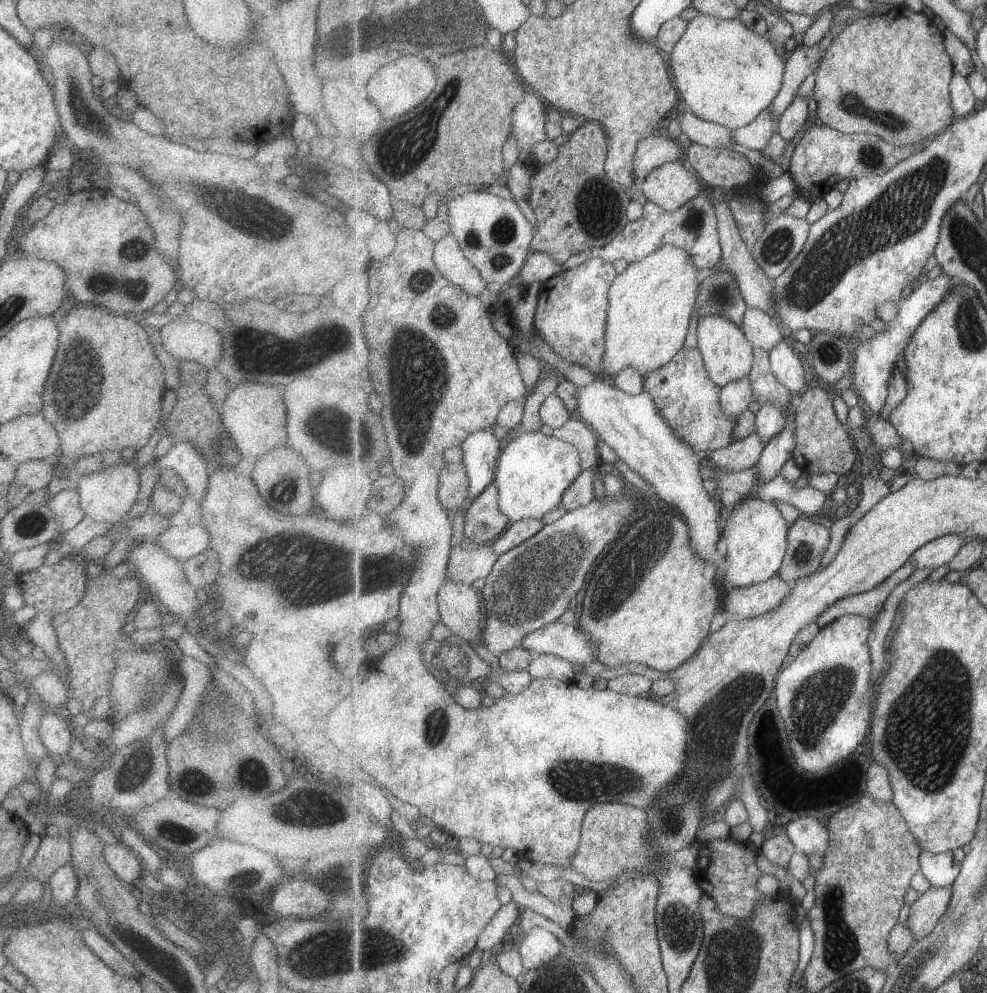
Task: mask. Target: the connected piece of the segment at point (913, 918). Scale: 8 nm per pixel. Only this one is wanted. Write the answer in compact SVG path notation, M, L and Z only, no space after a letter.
M933 887L920 894L912 904L908 918L908 926L914 931L916 938L927 937L945 915L954 894L954 887Z

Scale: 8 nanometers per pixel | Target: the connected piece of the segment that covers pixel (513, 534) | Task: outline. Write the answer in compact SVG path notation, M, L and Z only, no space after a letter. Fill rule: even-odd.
M527 519L511 523L509 528L497 540L493 541L490 546L497 552L497 556L503 556L512 548L533 538L545 525L547 525L547 522L540 519Z

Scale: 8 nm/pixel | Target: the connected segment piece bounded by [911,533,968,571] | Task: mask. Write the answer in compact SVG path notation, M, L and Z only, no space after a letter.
M958 533L937 538L935 541L929 542L920 550L917 550L913 554L911 561L914 562L916 569L929 567L933 571L939 566L949 564L959 554L961 548L967 544L967 541L967 537Z

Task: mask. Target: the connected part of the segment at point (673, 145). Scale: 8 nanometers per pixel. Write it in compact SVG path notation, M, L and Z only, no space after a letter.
M647 136L637 144L635 160L633 160L633 174L635 182L629 192L637 196L640 194L641 186L653 168L657 168L665 163L685 160L686 152L683 151L677 139L671 139L669 136Z

